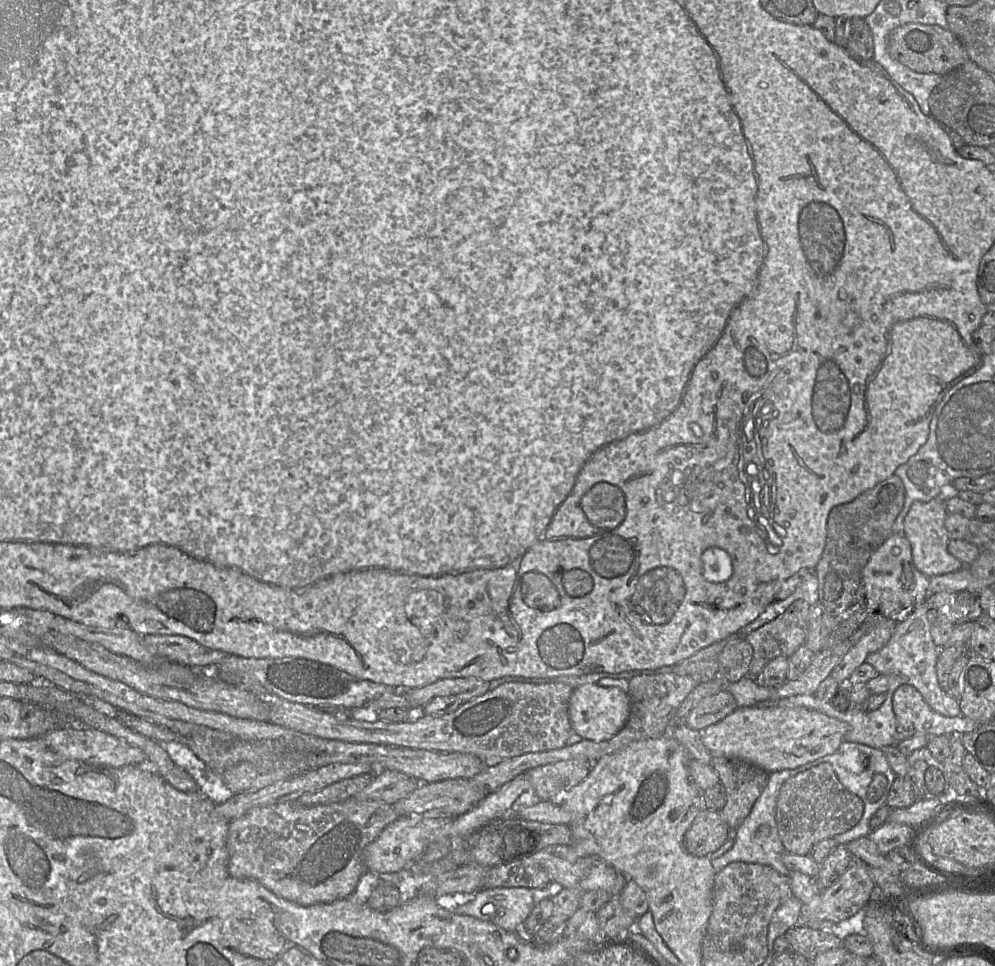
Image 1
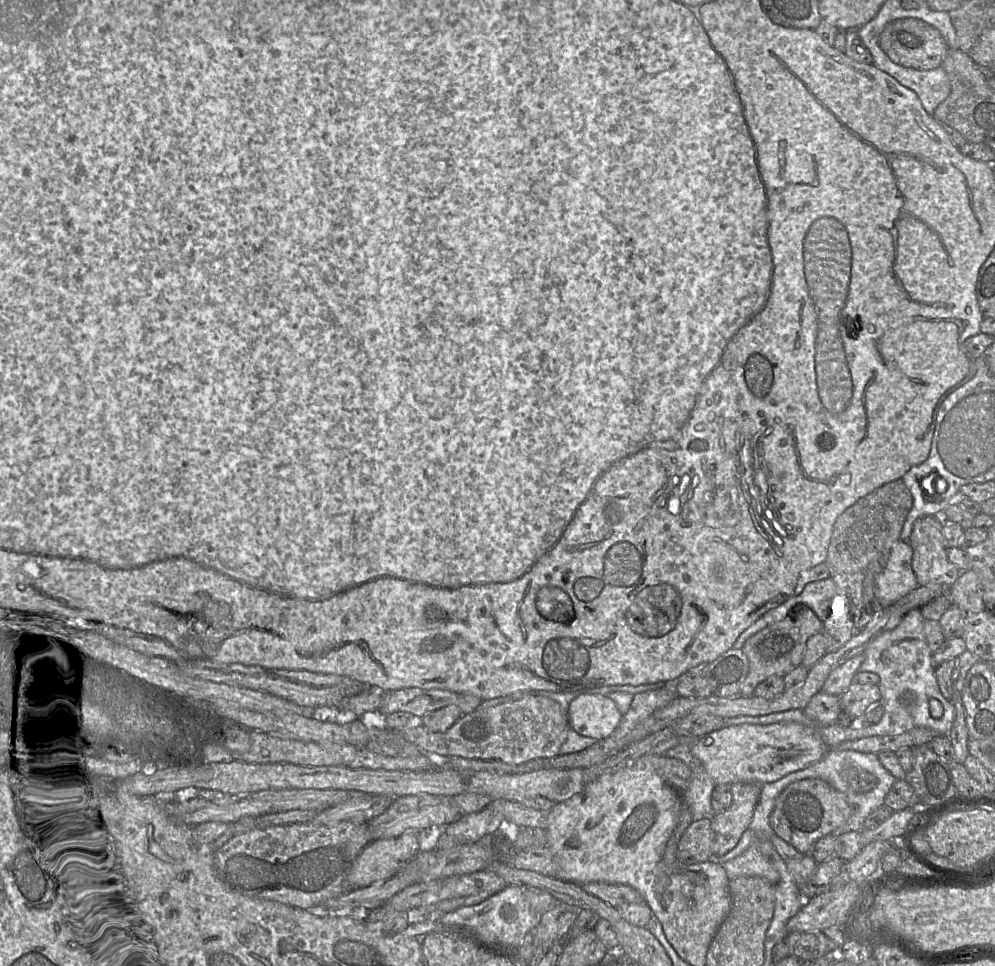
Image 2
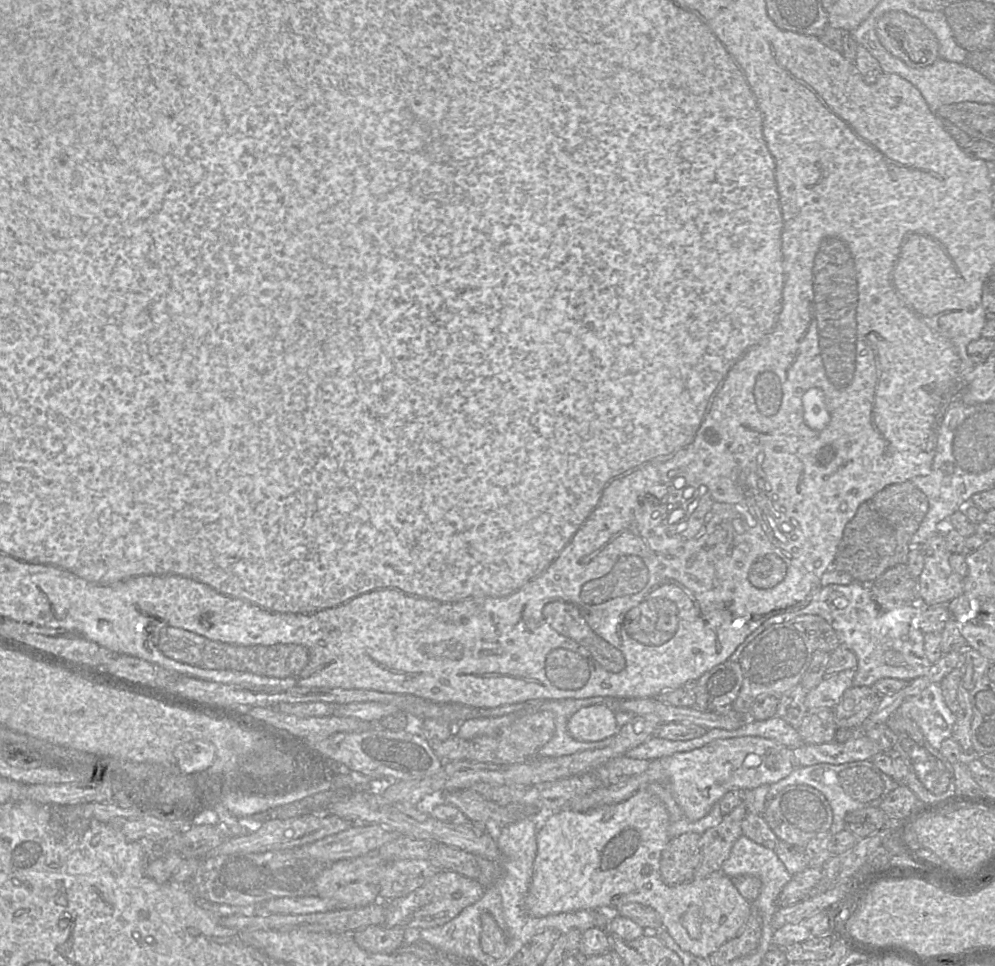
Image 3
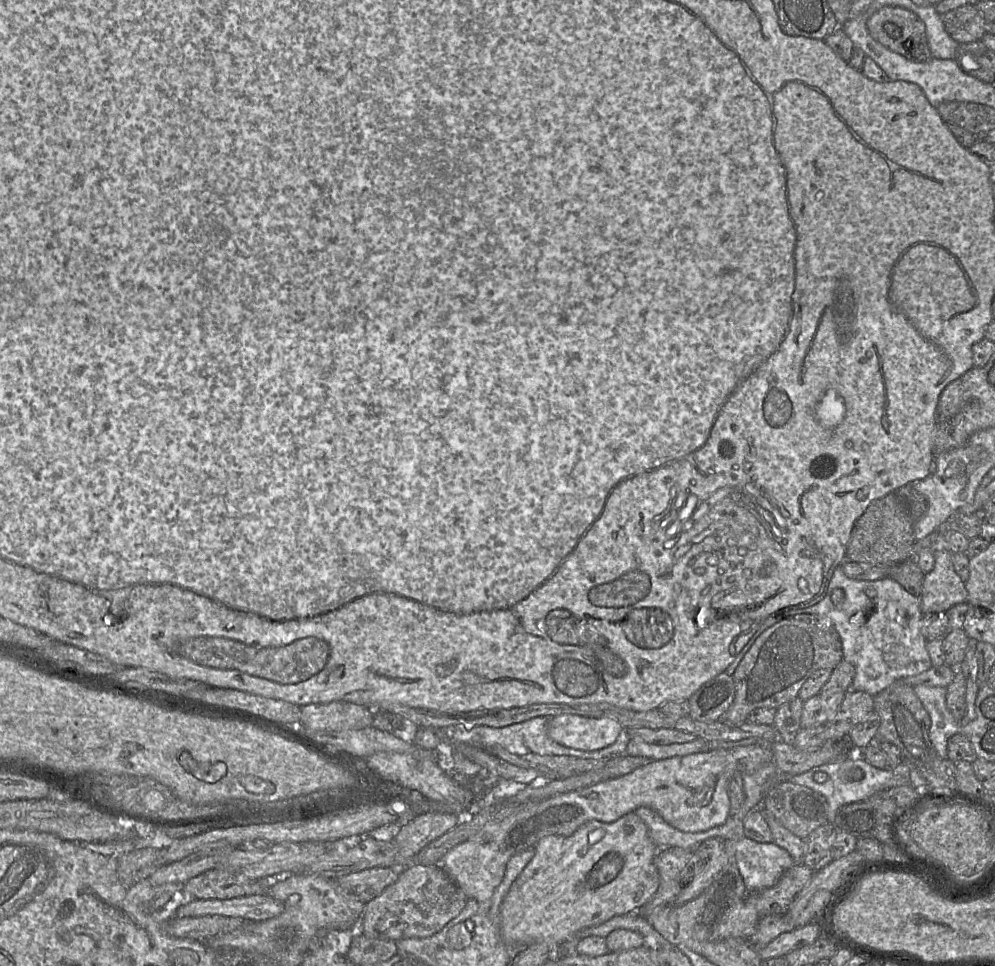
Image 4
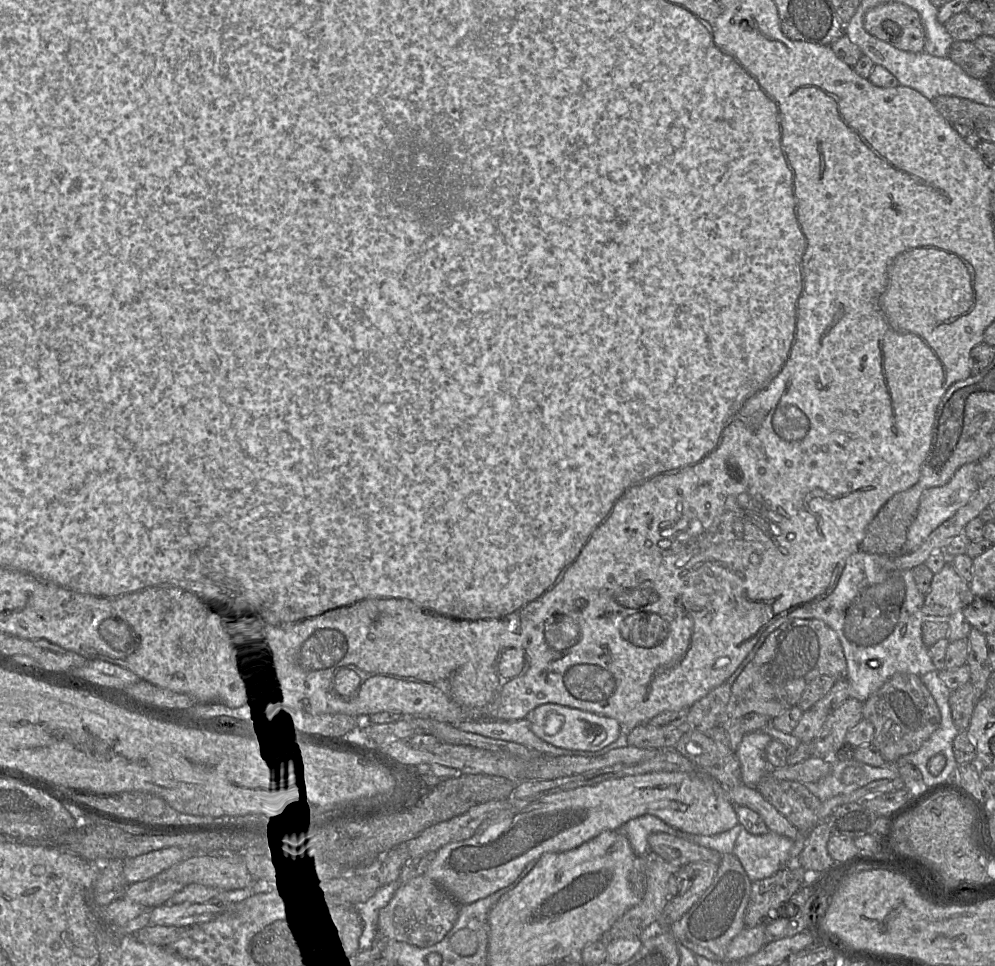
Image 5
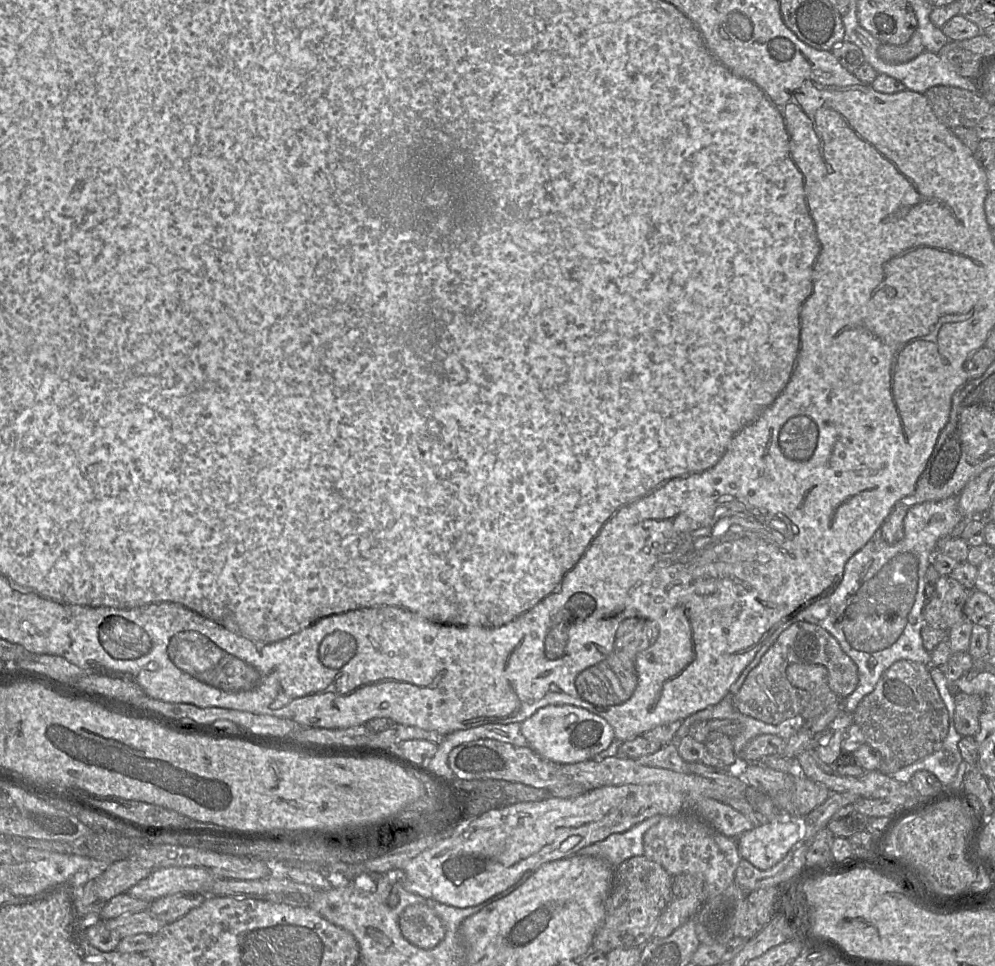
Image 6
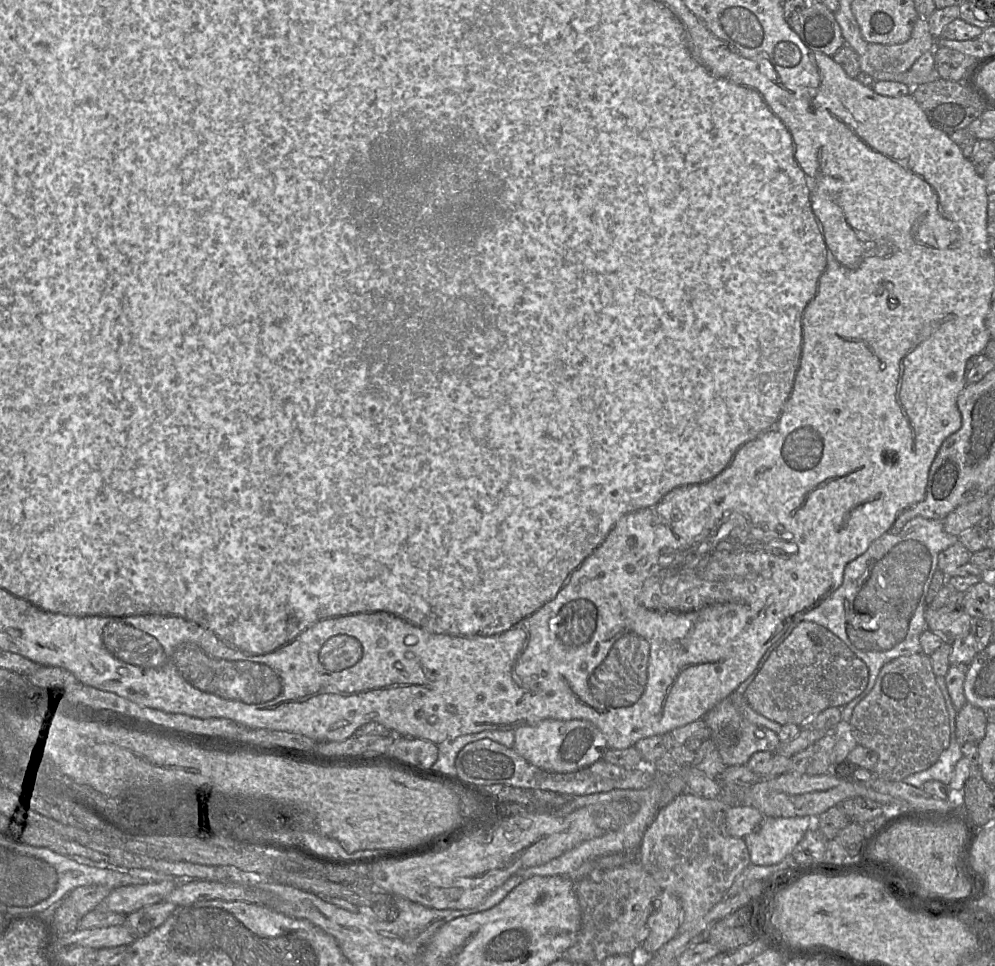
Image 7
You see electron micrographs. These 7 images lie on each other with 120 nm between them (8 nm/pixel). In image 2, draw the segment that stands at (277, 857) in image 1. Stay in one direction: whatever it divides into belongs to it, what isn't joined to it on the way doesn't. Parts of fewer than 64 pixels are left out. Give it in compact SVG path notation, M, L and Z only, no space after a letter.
M307 822L256 828L233 836L218 848L214 852L214 868L217 878L230 891L251 898L310 909L347 891L346 874L355 858L370 842L368 824L352 822L332 826Z

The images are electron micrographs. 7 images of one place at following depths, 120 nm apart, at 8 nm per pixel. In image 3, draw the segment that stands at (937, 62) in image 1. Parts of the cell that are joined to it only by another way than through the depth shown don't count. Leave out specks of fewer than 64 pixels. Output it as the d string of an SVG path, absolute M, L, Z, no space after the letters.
M888 11L877 21L877 36L893 56L913 68L922 68L939 59L936 35L918 18L904 11Z

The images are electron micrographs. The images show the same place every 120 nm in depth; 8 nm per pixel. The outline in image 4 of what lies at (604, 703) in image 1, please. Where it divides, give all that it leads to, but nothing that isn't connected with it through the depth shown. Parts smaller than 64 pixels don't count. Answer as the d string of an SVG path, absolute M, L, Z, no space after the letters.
M563 714L548 721L550 738L562 746L583 751L595 751L612 745L622 728L618 721L608 717Z

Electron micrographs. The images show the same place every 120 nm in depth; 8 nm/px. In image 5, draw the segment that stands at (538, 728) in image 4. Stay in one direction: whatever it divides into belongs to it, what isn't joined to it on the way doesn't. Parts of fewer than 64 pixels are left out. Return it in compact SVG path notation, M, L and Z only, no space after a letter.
M528 718L517 721L462 722L457 725L457 728L467 733L518 743L552 756L570 756L574 753L588 752L559 748L542 740L531 730L531 723Z

